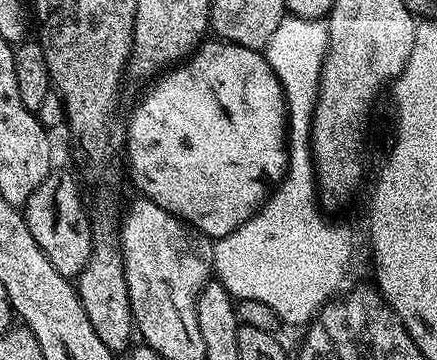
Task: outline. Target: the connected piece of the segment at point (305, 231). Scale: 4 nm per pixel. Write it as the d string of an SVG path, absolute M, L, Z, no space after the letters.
M285 16L282 24L278 24L278 28L274 28L274 36L270 36L268 45L264 47L262 53L267 58L270 68L274 68L274 76L278 76L278 80L282 84L282 92L284 93L284 107L288 110L288 125L286 127L286 145L288 147L288 167L284 170L284 179L280 181L280 185L268 195L263 206L256 211L256 215L250 220L246 220L234 232L230 232L226 236L215 239L212 247L212 269L214 271L215 281L221 282L224 287L232 293L233 299L258 300L266 304L271 311L276 312L280 317L281 323L301 322L307 324L320 313L320 309L327 306L333 298L341 293L340 285L344 282L344 265L348 262L348 254L344 251L344 237L347 236L348 230L344 226L335 226L332 222L327 222L320 213L322 207L318 201L318 189L316 169L313 166L312 159L312 117L315 112L317 102L317 91L320 88L320 77L322 76L324 57L328 51L328 27L323 21L314 18L297 18L295 16Z

